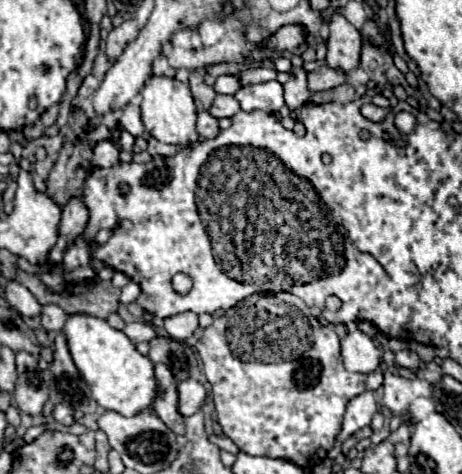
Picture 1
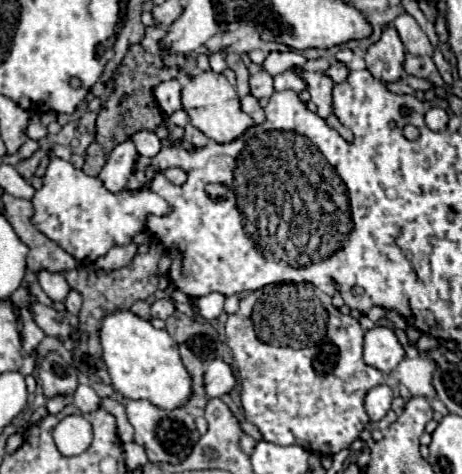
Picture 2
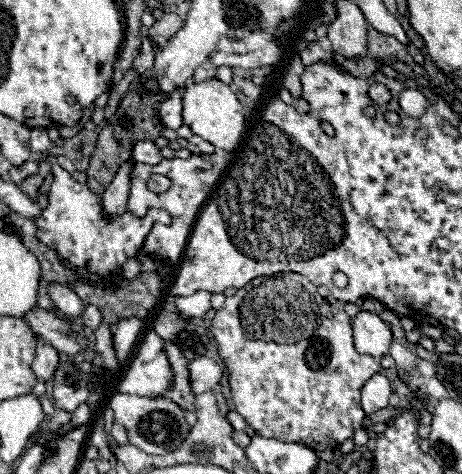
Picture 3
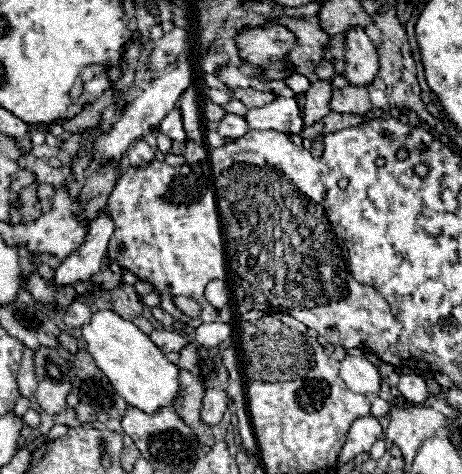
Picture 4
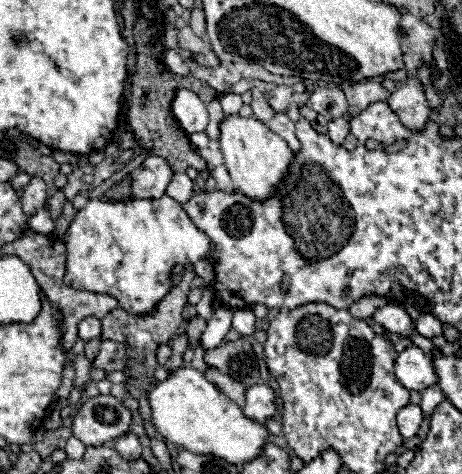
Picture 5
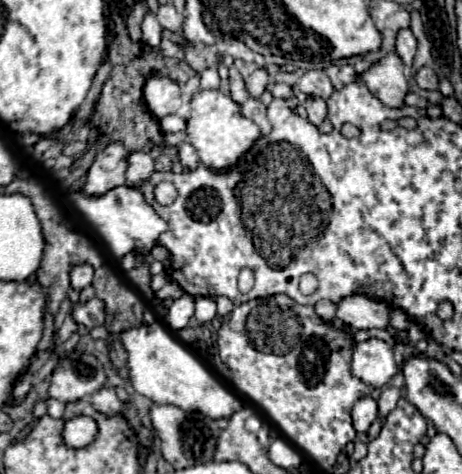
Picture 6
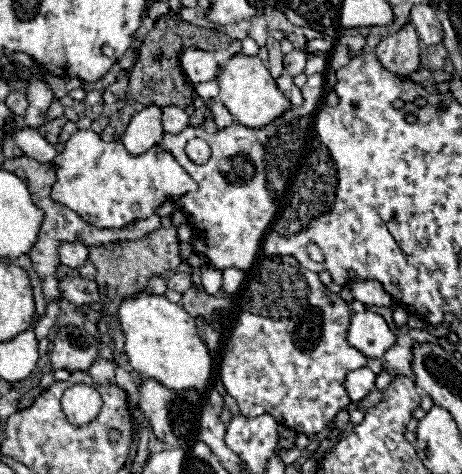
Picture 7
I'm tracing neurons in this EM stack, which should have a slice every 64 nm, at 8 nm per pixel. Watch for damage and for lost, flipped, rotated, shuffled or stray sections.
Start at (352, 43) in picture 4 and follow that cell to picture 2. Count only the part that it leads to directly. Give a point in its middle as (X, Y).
(385, 60)

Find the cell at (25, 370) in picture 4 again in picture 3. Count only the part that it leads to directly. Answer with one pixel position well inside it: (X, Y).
(45, 362)

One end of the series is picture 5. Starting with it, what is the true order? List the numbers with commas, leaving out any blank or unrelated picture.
5, 6, 7, 2, 3, 1, 4

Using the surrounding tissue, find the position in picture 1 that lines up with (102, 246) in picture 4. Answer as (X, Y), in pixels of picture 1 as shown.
(70, 243)

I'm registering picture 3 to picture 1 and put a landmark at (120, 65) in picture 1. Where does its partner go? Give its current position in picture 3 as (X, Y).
(158, 60)

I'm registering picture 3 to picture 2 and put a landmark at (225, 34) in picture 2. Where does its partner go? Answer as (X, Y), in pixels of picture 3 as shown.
(233, 48)

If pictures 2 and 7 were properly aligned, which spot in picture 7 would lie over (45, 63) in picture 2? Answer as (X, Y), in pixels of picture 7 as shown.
(73, 27)

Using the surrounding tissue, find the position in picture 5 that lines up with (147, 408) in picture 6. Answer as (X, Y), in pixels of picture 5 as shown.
(164, 447)

